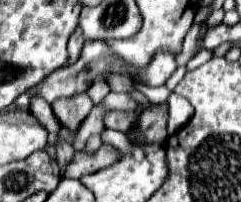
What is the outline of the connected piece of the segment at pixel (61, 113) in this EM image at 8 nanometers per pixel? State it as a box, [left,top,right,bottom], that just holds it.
[53,93,93,133]

